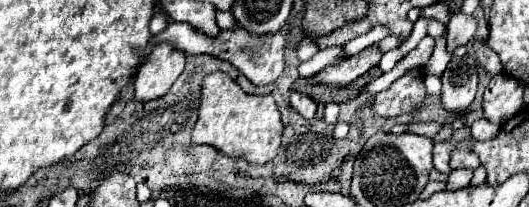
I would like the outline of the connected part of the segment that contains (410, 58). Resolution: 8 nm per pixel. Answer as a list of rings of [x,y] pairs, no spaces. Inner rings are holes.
[[[425,37],[413,51],[409,51],[397,65],[403,67],[403,73],[411,67],[423,67],[429,57],[431,57],[431,51],[433,51],[433,39],[431,37]]]

